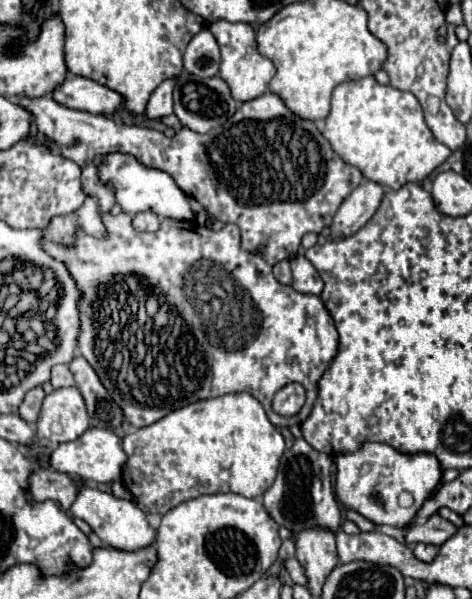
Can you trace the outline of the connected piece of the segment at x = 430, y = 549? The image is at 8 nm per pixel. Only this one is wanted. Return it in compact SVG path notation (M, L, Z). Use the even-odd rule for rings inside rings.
M418 543L416 549L414 549L414 555L420 559L420 561L434 561L434 557L438 555L438 549L434 545L426 545L426 543Z

